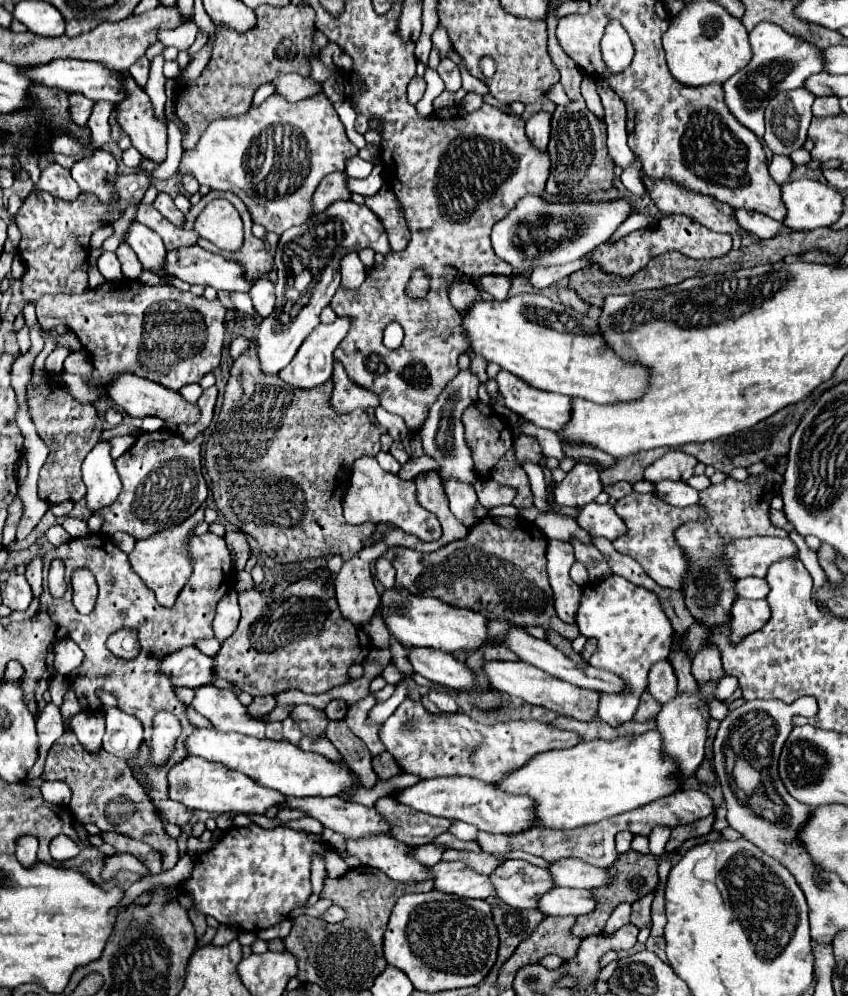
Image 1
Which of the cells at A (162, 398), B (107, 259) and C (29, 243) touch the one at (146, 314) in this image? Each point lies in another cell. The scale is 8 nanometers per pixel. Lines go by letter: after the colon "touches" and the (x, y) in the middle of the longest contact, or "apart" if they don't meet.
A: touches (143, 378)
B: touches (115, 281)
C: touches (60, 293)

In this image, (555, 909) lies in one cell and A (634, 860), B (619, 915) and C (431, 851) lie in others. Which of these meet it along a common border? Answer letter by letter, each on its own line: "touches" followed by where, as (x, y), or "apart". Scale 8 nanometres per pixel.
A: touches (595, 905)
B: apart
C: apart

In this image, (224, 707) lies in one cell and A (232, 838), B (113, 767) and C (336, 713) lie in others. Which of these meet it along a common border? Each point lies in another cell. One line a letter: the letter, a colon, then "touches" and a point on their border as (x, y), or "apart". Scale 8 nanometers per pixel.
A: apart
B: apart
C: apart

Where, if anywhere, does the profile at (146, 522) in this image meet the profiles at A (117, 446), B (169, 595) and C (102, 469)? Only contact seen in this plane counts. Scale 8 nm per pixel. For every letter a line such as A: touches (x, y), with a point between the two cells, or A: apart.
A: touches (126, 450)
B: touches (171, 525)
C: touches (120, 490)

